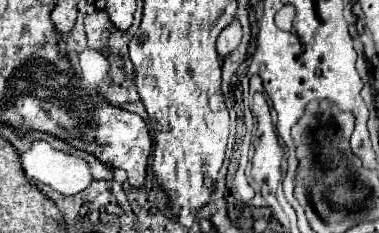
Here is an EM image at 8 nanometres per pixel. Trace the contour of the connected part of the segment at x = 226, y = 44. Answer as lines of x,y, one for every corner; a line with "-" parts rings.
234,20
218,36
218,54
220,54
220,58
226,58
232,50
236,50
236,46
240,44
240,38
242,38
242,28
240,28
240,22

